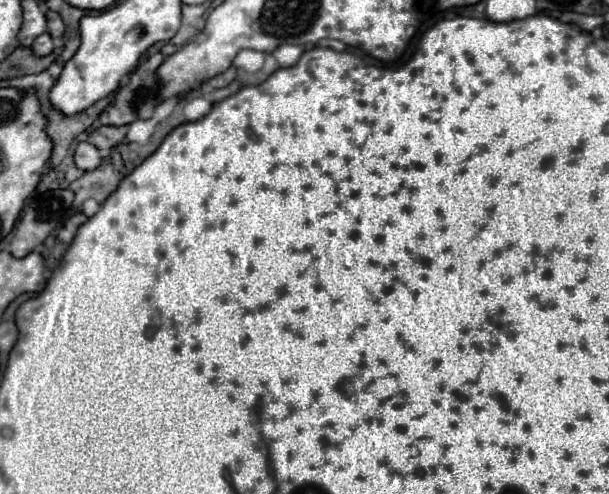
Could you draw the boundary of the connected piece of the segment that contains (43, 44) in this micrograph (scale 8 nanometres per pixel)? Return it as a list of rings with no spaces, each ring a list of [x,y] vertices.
[[[42,33],[40,37],[34,39],[30,49],[32,49],[32,53],[36,57],[44,57],[44,55],[50,55],[54,51],[54,41],[52,41],[52,37],[48,33]]]

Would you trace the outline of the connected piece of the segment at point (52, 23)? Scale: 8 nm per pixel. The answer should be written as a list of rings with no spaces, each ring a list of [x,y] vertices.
[[[46,9],[46,19],[48,19],[48,33],[50,33],[54,39],[62,37],[62,33],[64,33],[64,23],[62,23],[62,17],[60,17],[56,11]]]

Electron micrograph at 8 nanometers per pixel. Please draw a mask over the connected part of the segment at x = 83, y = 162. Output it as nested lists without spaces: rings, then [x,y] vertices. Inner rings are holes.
[[[78,143],[76,147],[76,153],[74,153],[74,163],[78,169],[82,171],[90,171],[90,169],[96,169],[100,163],[102,163],[102,157],[100,157],[100,151],[92,145],[92,143]]]

